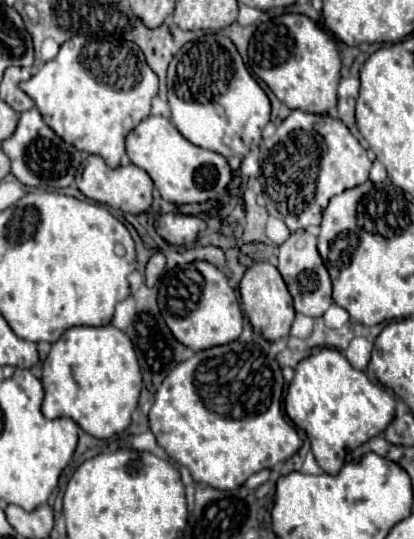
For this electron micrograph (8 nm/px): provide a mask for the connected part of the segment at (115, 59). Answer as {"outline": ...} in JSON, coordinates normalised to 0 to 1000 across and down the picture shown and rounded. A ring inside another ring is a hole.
{"outline":[[[179,67],[145,85],[135,108],[111,115],[72,148],[53,152],[53,167],[82,186],[106,226],[155,260],[169,263],[184,278],[237,286],[256,297],[261,308],[285,308],[300,289],[300,256],[304,249],[353,215],[362,215],[362,186],[382,174],[382,141],[357,126],[333,85],[300,74],[266,71],[237,74],[222,67]]]}

